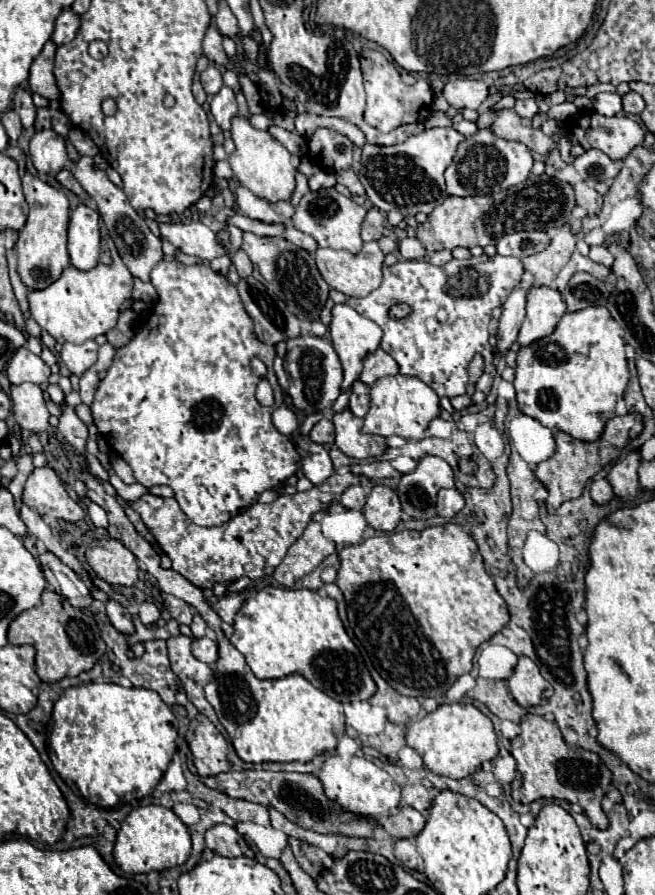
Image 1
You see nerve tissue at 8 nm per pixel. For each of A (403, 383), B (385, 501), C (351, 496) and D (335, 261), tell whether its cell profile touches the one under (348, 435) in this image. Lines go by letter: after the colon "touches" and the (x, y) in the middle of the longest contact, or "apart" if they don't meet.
A: touches (372, 433)
B: apart
C: apart
D: apart

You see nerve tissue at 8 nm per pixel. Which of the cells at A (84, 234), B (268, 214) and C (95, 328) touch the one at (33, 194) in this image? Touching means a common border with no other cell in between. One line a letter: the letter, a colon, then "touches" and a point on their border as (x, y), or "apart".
A: touches (67, 238)
B: apart
C: touches (52, 282)

